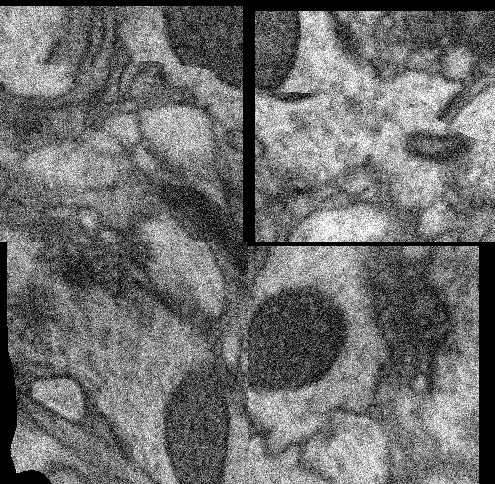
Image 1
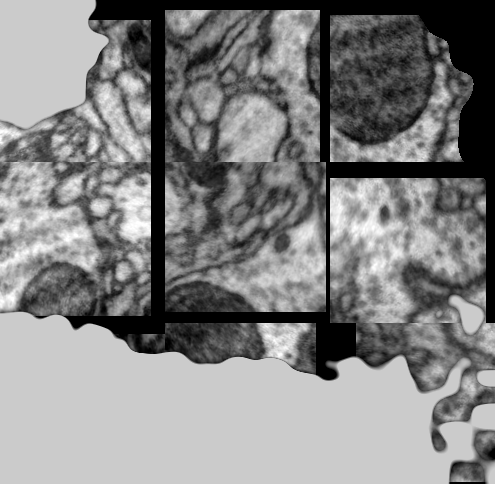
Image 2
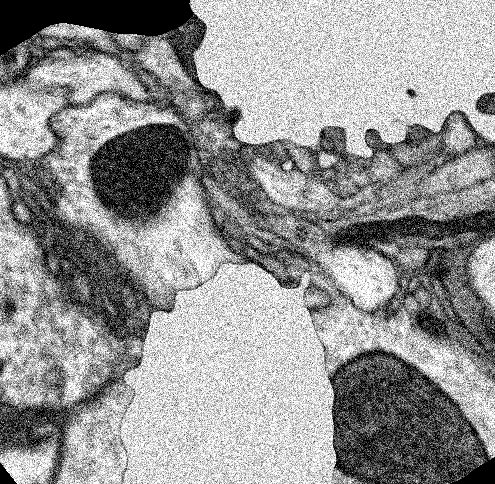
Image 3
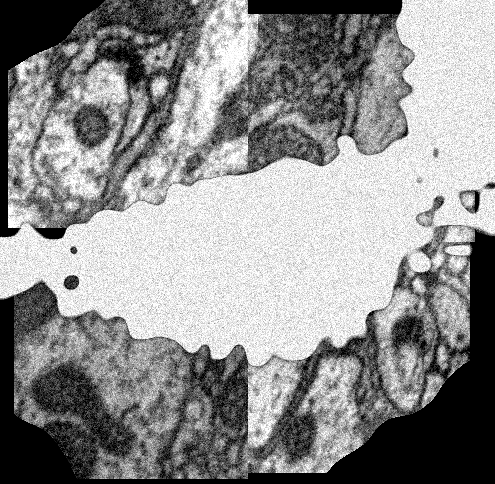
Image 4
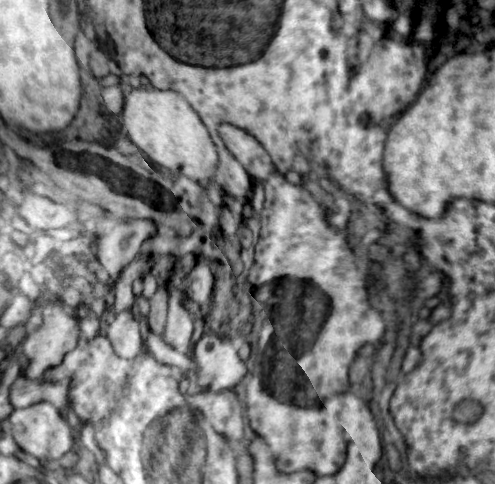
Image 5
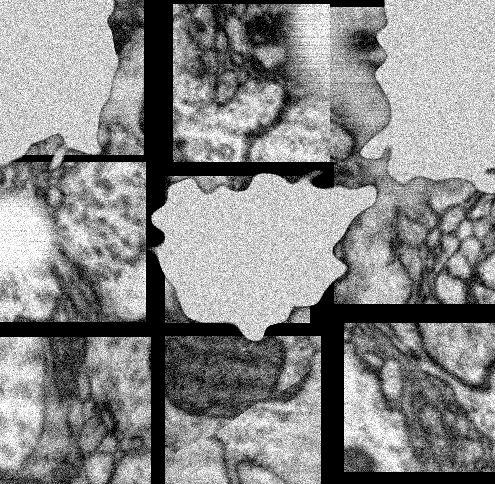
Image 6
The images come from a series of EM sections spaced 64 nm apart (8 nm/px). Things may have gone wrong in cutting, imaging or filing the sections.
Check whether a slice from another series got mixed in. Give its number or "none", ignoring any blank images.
4

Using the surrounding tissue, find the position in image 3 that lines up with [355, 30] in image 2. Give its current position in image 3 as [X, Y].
[443, 434]

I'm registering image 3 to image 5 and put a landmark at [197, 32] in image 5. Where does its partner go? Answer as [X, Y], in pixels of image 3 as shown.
[381, 395]

